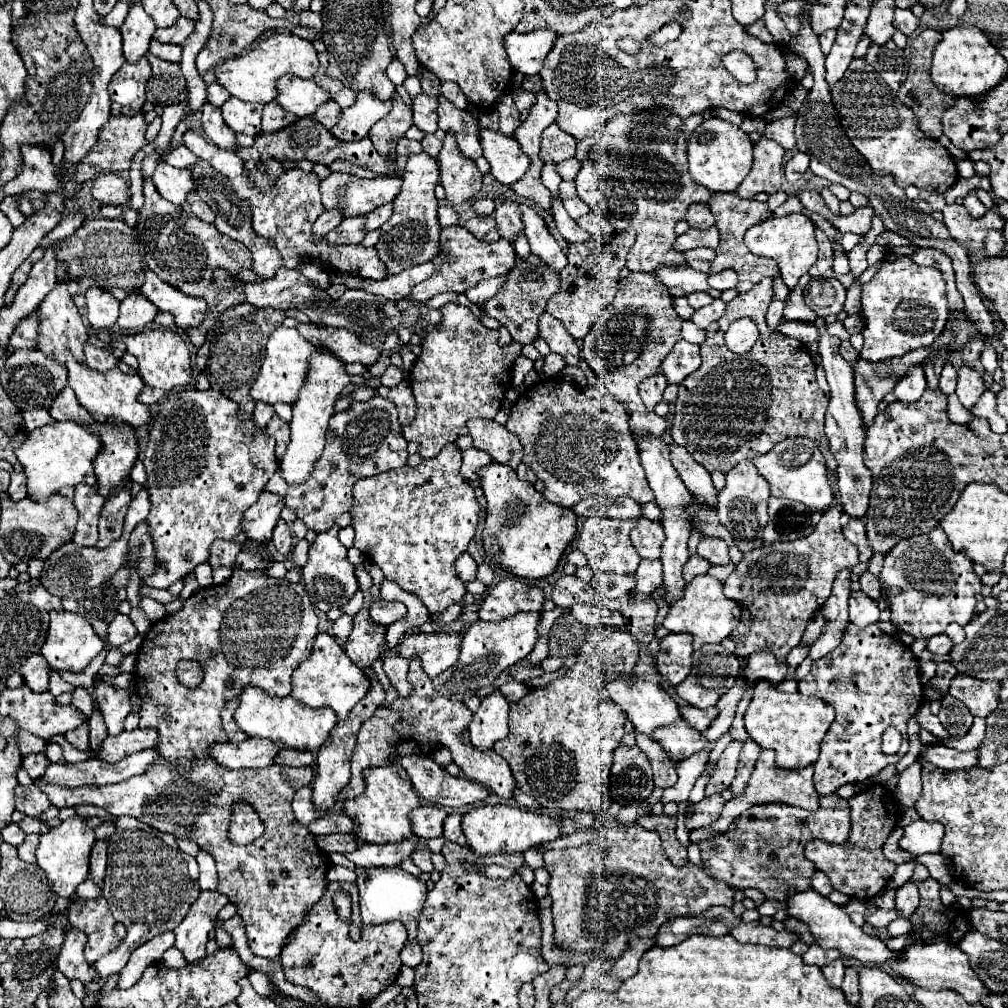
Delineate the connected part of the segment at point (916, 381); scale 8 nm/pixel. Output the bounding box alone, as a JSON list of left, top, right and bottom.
[895,365,927,401]

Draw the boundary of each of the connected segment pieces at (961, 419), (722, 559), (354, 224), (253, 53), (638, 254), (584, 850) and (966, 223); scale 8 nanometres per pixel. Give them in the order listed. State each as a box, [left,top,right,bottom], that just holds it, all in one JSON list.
[[949,393,971,425],[697,537,729,565],[325,217,365,245],[215,33,319,103],[575,109,713,271],[545,823,735,957],[943,205,1005,255]]

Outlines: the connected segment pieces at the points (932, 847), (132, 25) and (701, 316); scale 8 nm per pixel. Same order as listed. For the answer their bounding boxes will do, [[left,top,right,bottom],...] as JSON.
[[899,819,943,857],[121,5,155,63],[689,299,725,329]]

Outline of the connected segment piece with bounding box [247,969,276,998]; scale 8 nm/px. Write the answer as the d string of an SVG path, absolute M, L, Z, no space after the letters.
M251 969L249 971L249 981L251 981L251 985L257 989L257 993L261 993L263 997L269 997L271 998L273 995L273 992L276 988L271 986L271 983L269 983L269 977L267 975L263 975L263 973L259 973L259 971L255 971L255 969Z

